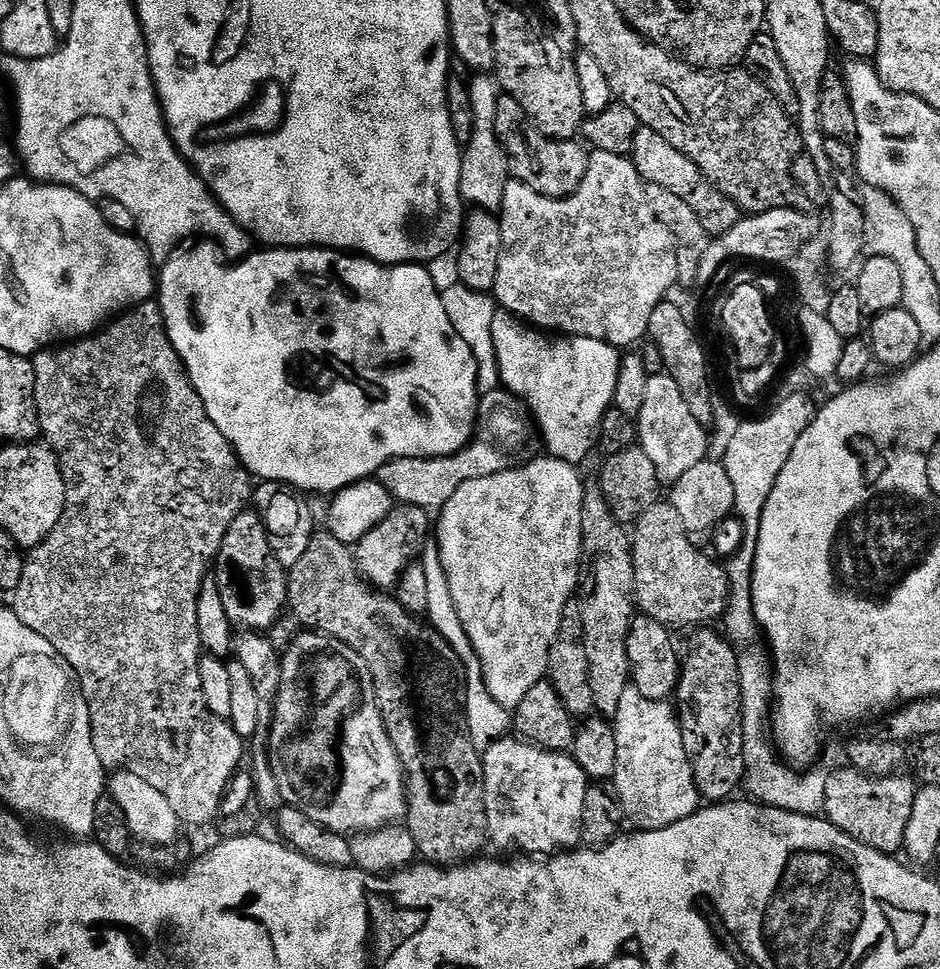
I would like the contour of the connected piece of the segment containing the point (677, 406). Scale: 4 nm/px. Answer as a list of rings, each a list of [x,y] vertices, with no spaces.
[[[649,376],[646,382],[646,402],[642,402],[642,410],[638,417],[638,444],[646,450],[650,462],[654,462],[654,470],[658,470],[661,485],[671,486],[686,474],[686,470],[698,466],[708,455],[708,436],[705,425],[702,425],[690,414],[682,393],[674,378]]]

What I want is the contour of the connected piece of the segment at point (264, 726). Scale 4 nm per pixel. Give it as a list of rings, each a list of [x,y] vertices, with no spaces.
[[[244,630],[235,637],[234,656],[235,659],[242,662],[243,668],[250,674],[250,679],[254,681],[254,690],[258,693],[258,730],[250,744],[252,780],[256,783],[257,797],[255,796],[255,799],[265,809],[272,807],[275,809],[281,803],[281,798],[278,790],[278,778],[274,778],[274,770],[268,761],[268,734],[272,727],[272,709],[276,706],[276,695],[280,689],[280,679],[282,678],[281,653],[271,644],[267,635]]]

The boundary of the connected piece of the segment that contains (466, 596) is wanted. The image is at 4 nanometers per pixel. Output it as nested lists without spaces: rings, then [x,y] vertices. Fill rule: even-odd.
[[[540,454],[529,459],[519,468],[502,470],[502,474],[490,474],[490,478],[474,478],[474,482],[465,482],[450,497],[450,502],[439,509],[440,521],[434,524],[434,547],[440,551],[442,570],[446,570],[446,582],[450,582],[450,598],[454,598],[454,606],[458,610],[458,618],[462,618],[462,626],[466,630],[466,638],[470,638],[470,646],[478,654],[482,662],[482,674],[490,696],[498,706],[515,710],[526,698],[526,694],[548,674],[548,651],[556,641],[564,612],[573,603],[580,587],[582,575],[582,553],[584,551],[584,535],[582,534],[582,502],[586,480],[579,476],[577,465],[556,460],[547,454]]]

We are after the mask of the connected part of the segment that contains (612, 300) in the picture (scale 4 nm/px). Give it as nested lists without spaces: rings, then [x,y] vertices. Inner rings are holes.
[[[593,151],[588,157],[586,178],[582,178],[582,182],[573,196],[565,196],[562,200],[543,196],[534,190],[530,190],[530,186],[526,186],[522,181],[509,179],[506,186],[506,194],[502,198],[498,219],[502,230],[502,258],[498,262],[494,299],[503,311],[513,312],[521,320],[535,326],[537,329],[547,330],[552,334],[585,336],[586,338],[594,338],[595,340],[612,344],[615,348],[621,350],[631,349],[633,346],[639,345],[648,336],[650,314],[653,313],[656,306],[666,300],[669,295],[667,292],[672,287],[677,287],[680,279],[674,234],[670,234],[670,230],[666,230],[666,226],[662,226],[662,222],[658,222],[658,218],[654,218],[654,210],[650,210],[648,199],[646,198],[645,182],[638,174],[638,170],[633,166],[631,159],[626,156]],[[594,287],[597,290],[597,296],[601,300],[597,304],[590,304],[586,301],[585,292],[586,289]]]

